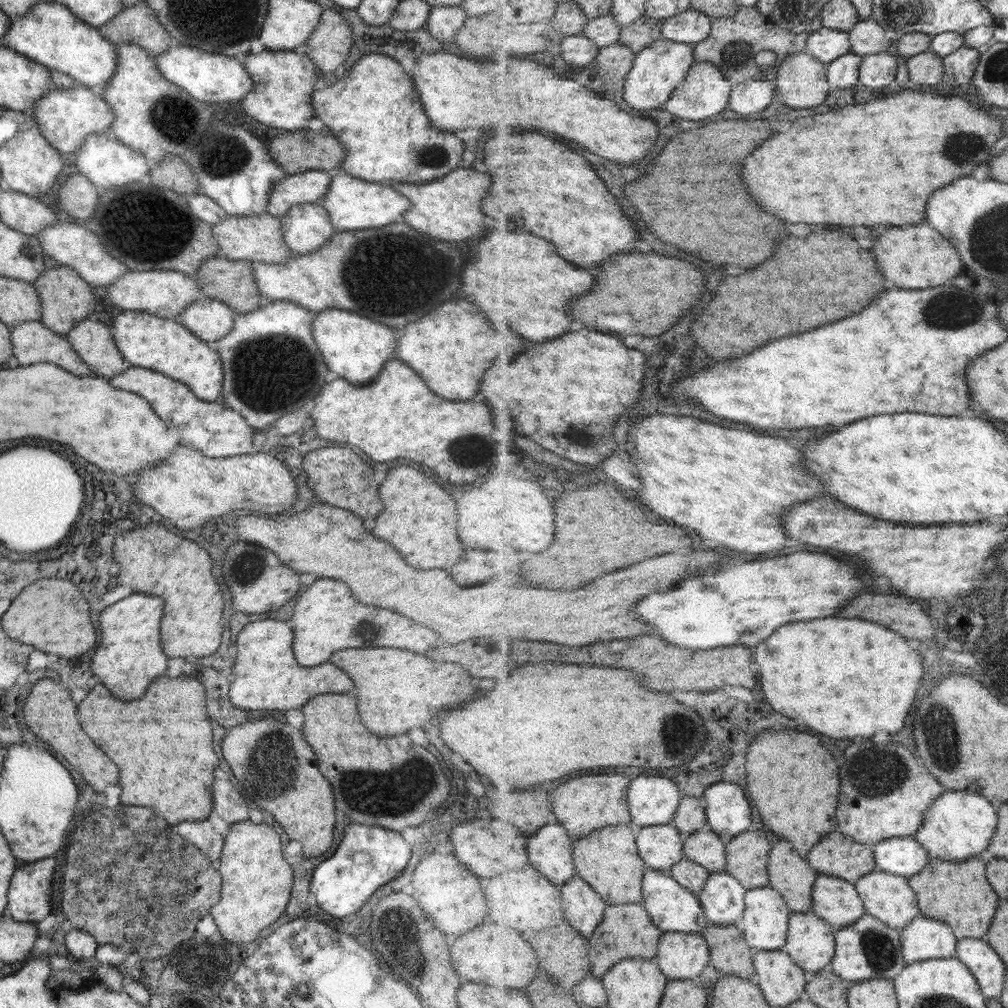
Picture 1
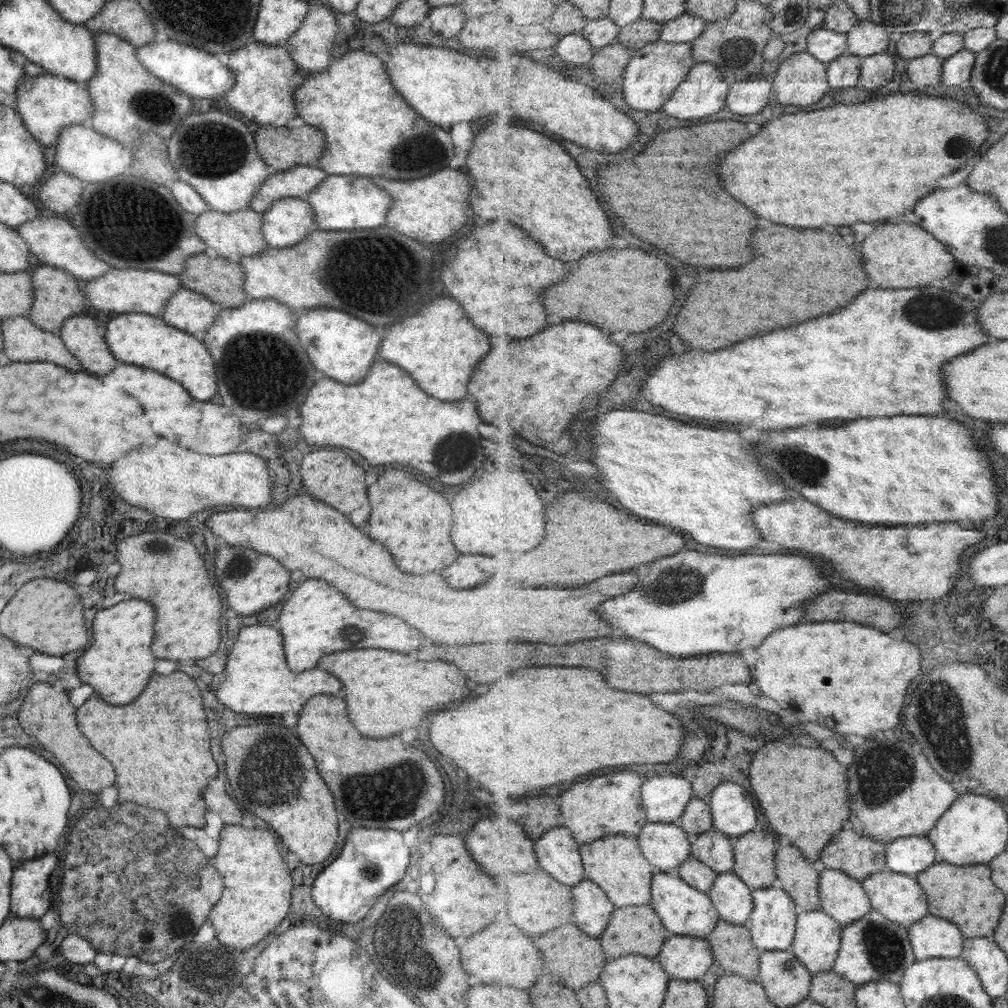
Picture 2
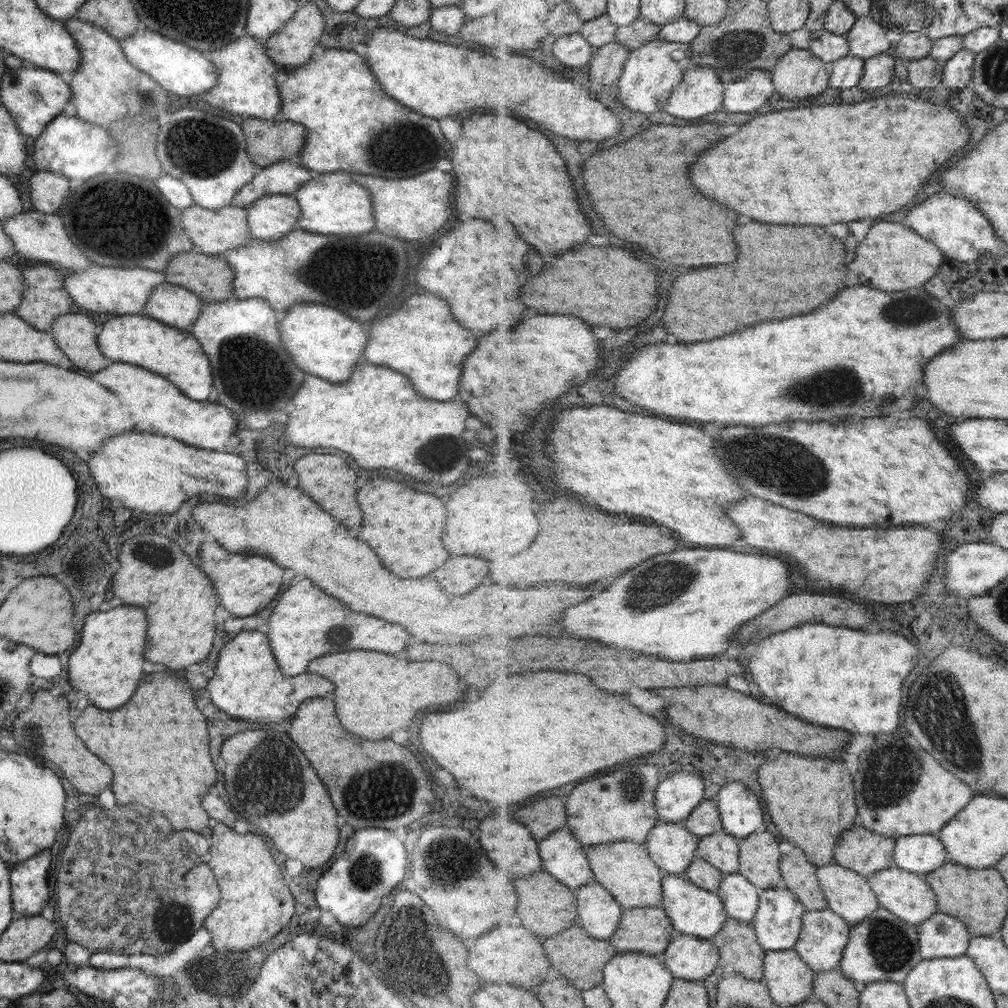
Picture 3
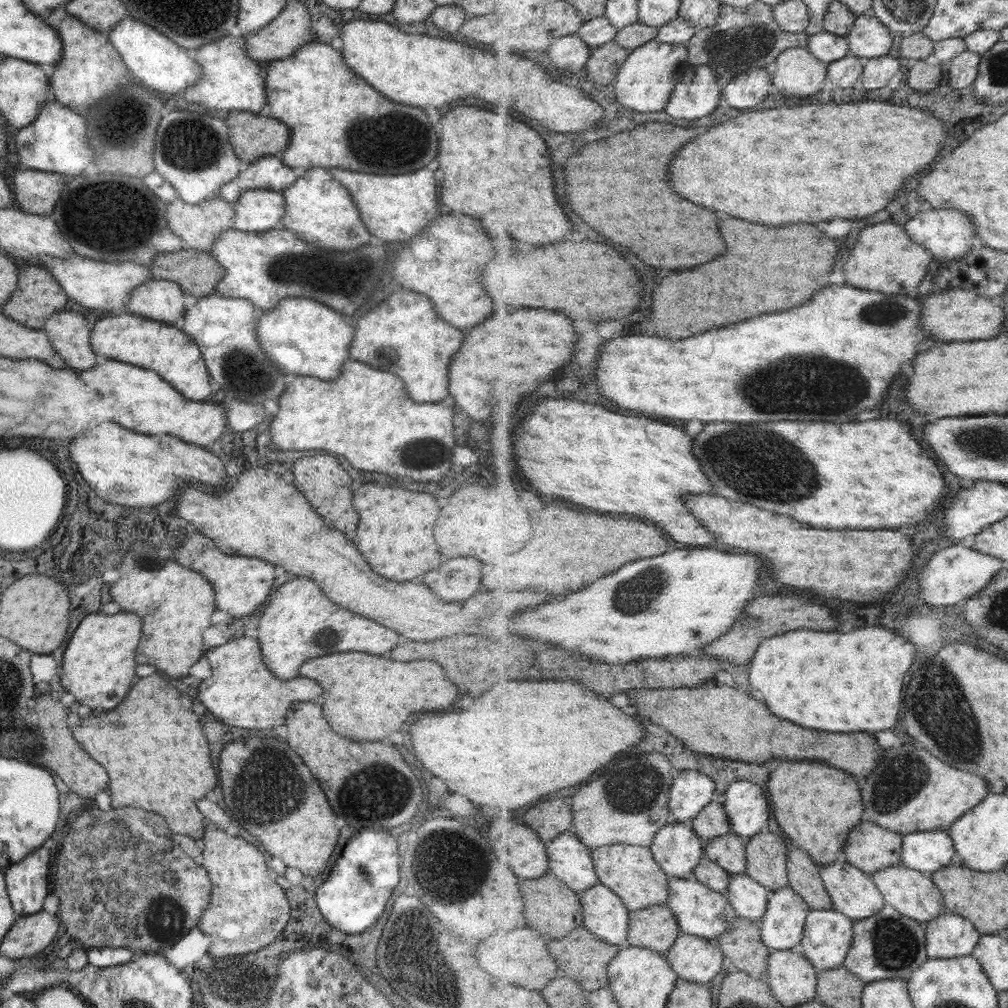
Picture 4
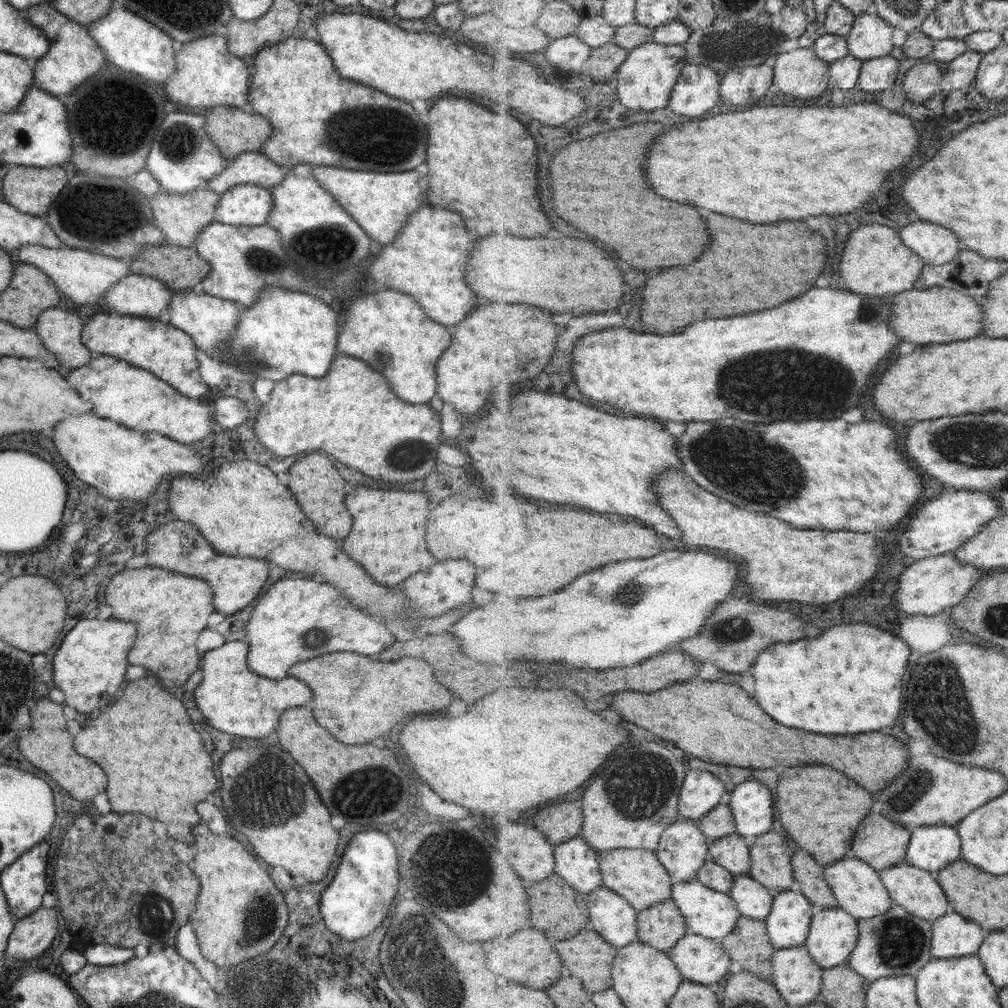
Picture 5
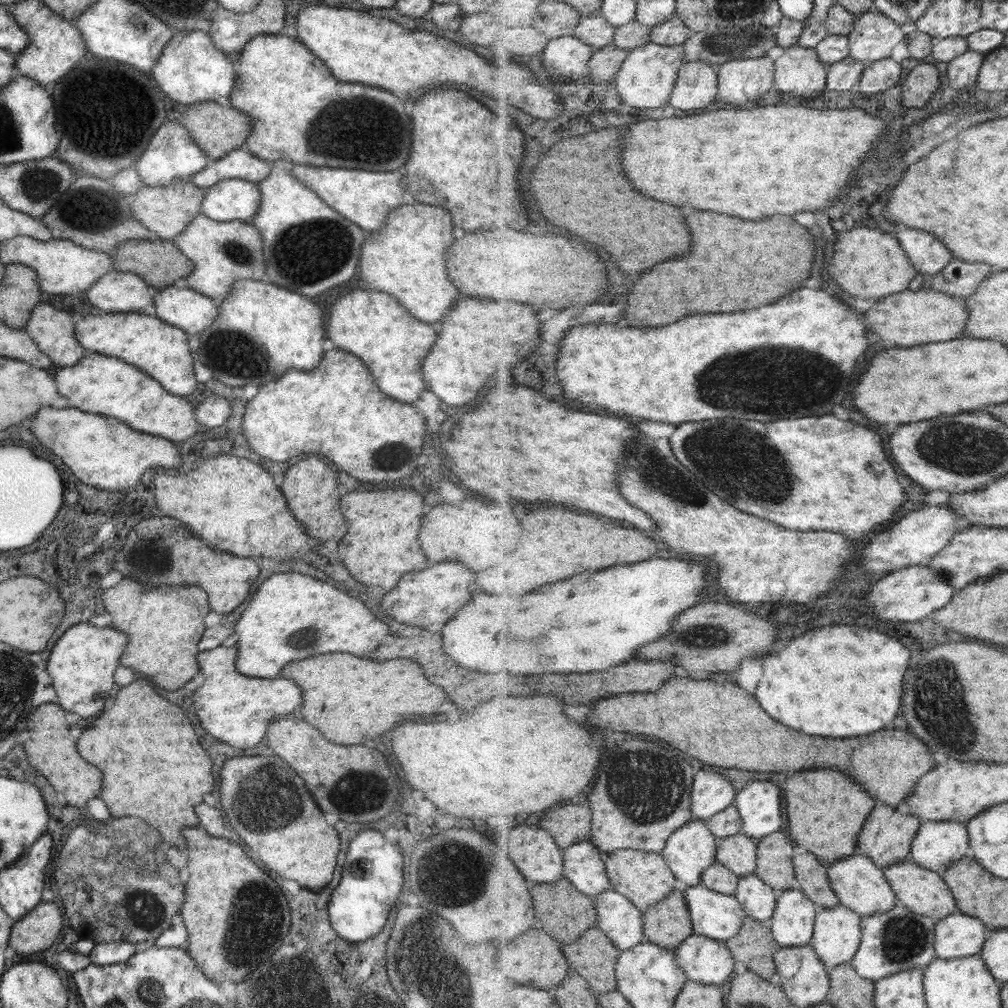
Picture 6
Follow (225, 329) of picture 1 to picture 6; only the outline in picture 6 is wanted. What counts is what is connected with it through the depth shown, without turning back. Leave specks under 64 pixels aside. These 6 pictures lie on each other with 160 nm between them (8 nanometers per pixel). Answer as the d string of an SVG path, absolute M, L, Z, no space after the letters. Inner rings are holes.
M112 268L86 290L85 296L93 308L105 312L137 313L152 305L156 291L140 276Z

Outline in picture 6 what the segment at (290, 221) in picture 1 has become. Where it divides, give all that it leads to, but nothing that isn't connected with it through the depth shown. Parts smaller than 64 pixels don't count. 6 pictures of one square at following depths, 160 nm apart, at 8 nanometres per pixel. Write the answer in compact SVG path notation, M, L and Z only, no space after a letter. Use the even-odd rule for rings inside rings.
M240 179L221 180L205 192L200 214L215 222L250 222L260 205L257 184Z

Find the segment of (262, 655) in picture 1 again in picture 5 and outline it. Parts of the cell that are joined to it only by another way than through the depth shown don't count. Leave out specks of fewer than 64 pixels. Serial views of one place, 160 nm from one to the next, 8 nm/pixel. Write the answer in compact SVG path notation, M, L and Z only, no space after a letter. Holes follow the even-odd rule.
M227 640L217 650L203 654L203 680L195 690L195 702L213 728L243 738L263 738L277 728L279 716L285 709L309 702L312 692L295 678L270 680L257 676L245 663L247 648L248 644L243 641Z

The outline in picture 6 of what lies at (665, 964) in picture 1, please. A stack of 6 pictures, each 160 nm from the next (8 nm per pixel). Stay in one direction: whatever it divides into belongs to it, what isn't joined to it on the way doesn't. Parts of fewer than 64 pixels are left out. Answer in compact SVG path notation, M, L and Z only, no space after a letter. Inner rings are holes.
M692 934L674 951L688 980L721 986L735 972L732 951L715 938Z

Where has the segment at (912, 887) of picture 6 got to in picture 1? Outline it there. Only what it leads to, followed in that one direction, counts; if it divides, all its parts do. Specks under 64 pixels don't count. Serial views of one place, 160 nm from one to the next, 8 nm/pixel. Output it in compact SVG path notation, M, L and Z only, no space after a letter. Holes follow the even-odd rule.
M877 870L861 877L855 885L866 912L891 928L901 930L922 914L908 877Z

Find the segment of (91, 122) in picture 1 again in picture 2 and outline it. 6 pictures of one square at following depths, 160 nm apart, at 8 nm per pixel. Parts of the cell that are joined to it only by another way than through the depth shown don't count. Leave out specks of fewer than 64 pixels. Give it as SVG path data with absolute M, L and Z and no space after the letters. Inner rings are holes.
M45 71L36 77L24 75L16 86L15 108L23 126L42 146L56 146L62 128L74 124L87 125L94 106L85 85L78 84Z

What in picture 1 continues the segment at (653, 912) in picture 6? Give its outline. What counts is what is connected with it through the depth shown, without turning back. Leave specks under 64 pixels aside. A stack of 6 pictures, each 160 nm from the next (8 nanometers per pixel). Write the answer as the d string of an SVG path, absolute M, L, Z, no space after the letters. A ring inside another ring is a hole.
M642 903L608 905L601 924L589 937L589 958L593 962L591 974L595 974L596 978L602 978L610 968L626 958L643 957L654 960L663 933Z

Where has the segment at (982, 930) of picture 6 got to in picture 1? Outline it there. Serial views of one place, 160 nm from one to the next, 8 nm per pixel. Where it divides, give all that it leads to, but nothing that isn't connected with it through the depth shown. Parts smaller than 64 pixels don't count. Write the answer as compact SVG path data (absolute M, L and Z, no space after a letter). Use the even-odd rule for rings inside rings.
M923 914L900 930L907 965L932 959L958 958L958 942L951 925Z

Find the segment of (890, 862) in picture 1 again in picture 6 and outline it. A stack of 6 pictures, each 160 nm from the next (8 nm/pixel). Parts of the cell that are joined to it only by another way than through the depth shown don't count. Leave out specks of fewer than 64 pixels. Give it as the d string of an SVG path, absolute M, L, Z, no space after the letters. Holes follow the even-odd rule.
M925 819L914 838L909 860L942 874L970 851L966 823Z

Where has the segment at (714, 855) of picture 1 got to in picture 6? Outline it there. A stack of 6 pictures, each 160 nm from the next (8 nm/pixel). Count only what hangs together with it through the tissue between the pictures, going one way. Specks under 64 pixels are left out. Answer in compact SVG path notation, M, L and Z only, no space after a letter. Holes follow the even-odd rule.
M743 832L717 840L717 862L742 876L756 872L758 865L757 840Z

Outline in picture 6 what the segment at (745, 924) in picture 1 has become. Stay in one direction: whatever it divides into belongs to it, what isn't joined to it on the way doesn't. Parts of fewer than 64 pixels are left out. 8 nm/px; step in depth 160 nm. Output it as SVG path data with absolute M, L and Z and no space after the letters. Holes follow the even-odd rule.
M800 888L779 892L776 913L769 922L777 944L781 948L808 946L818 910L813 899Z

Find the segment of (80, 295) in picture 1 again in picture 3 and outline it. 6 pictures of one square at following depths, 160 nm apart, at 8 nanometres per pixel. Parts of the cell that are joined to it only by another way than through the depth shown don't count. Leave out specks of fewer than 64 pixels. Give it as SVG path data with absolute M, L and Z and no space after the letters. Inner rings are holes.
M48 265L27 267L22 274L22 299L13 312L29 326L41 332L49 332L56 317L72 312L74 302L64 289L64 276Z

